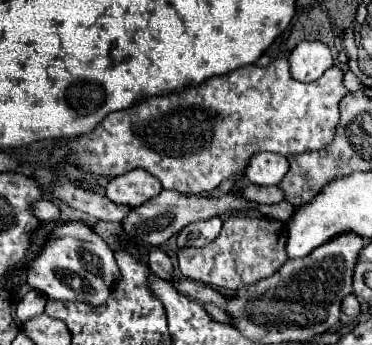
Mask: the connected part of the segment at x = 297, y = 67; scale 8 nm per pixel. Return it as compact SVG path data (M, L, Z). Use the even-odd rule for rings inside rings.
M299 42L289 56L289 66L293 80L313 82L333 66L333 56L329 46L321 42Z

